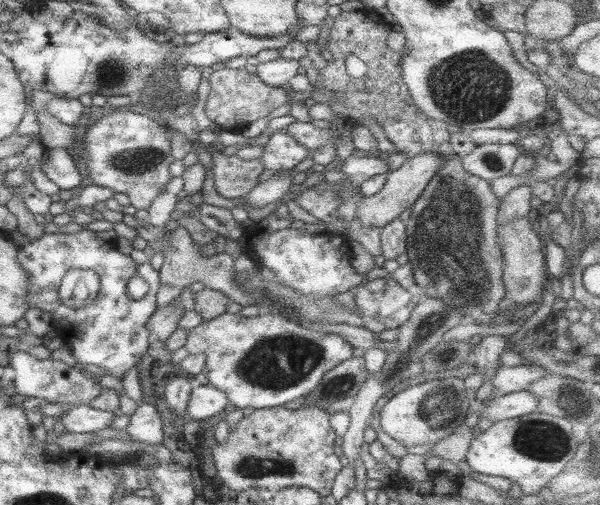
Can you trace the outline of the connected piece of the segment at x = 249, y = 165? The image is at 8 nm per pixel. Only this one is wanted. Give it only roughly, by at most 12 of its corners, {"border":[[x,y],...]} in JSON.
{"border":[[211,157],[215,190],[244,197],[263,172],[258,158]]}

